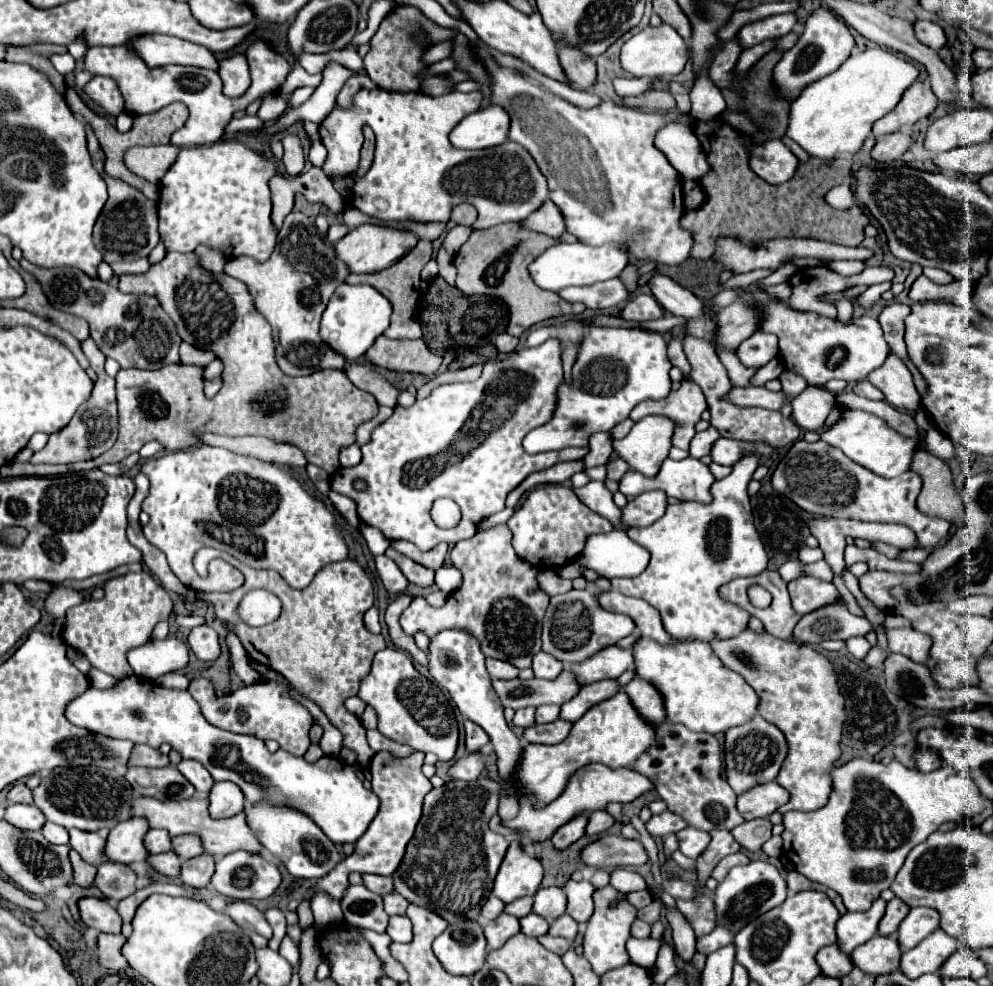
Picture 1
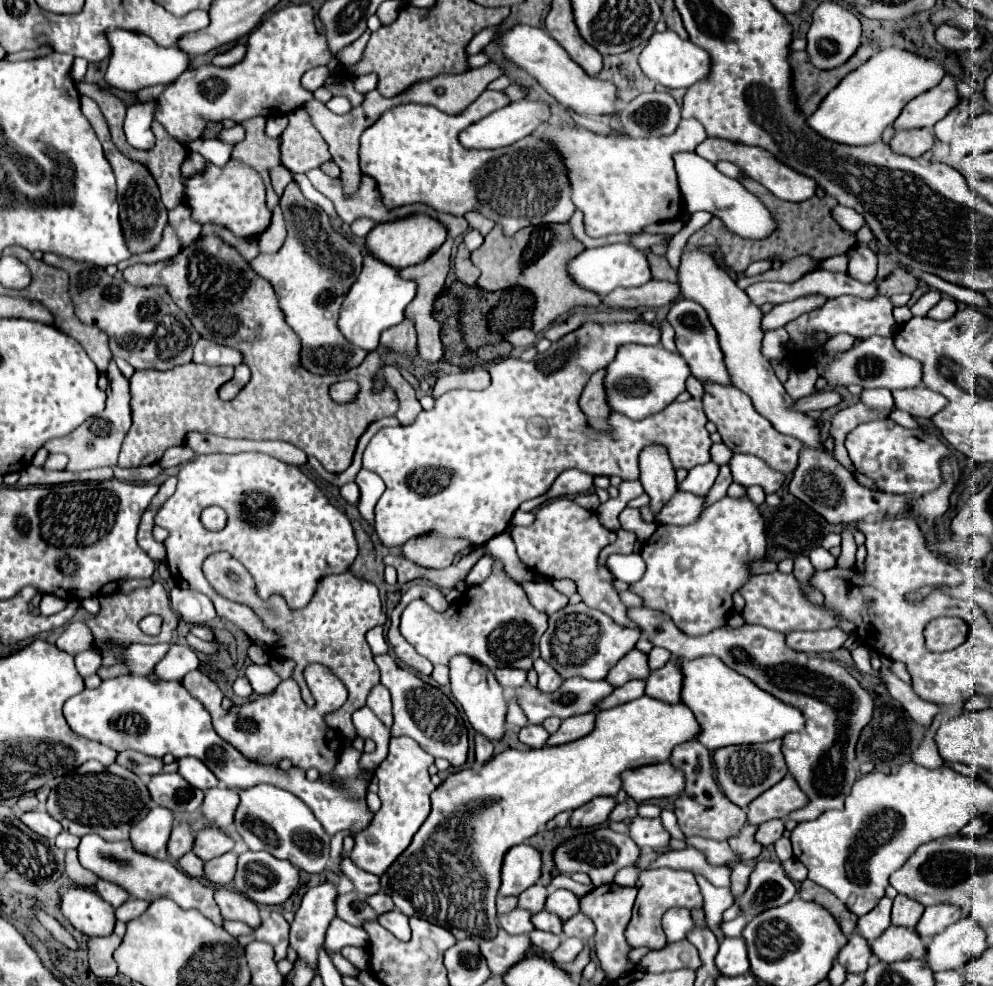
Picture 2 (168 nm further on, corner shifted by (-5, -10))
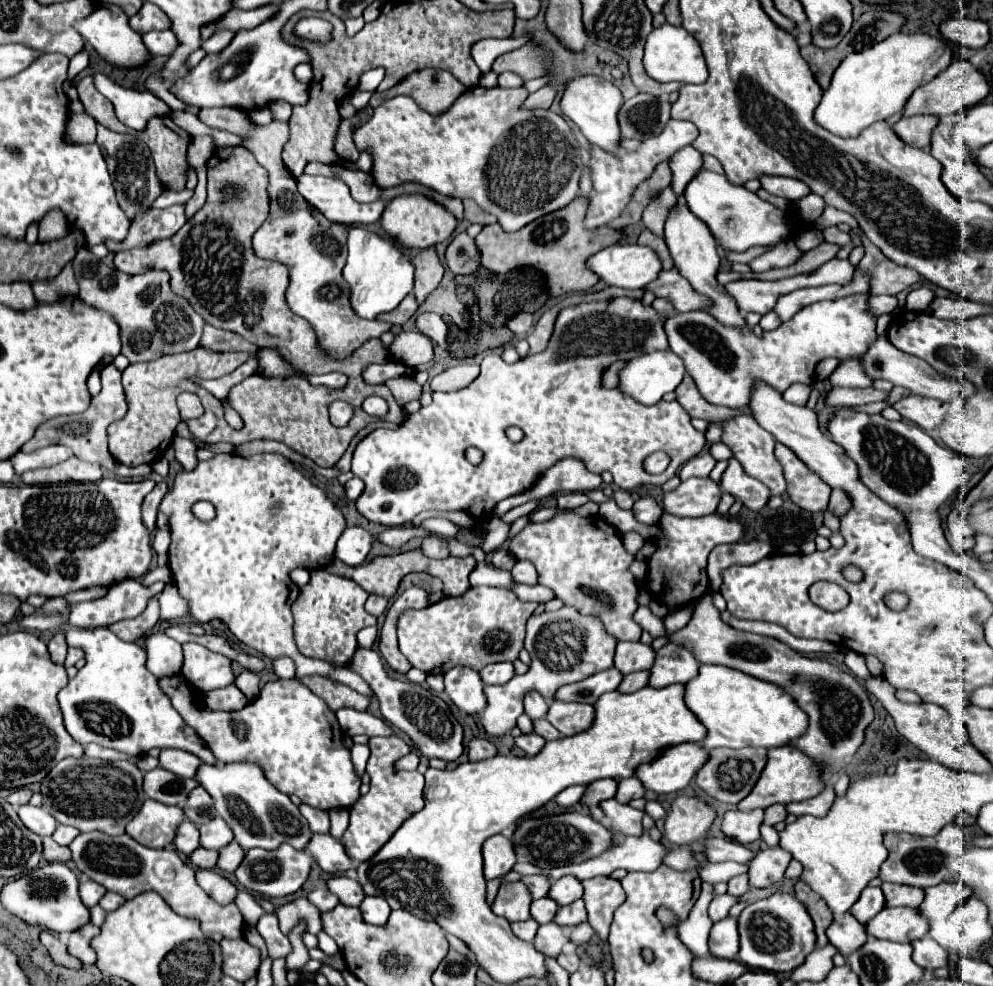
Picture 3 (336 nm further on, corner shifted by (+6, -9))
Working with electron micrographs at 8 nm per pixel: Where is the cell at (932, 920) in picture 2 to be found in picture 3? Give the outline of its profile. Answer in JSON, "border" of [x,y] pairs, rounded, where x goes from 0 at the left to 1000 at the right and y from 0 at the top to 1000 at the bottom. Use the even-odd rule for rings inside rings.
{"border":[[[946,896],[944,900],[936,900],[932,914],[927,916],[927,926],[938,934],[956,928],[966,916],[970,916],[978,908],[978,902],[972,896]]]}

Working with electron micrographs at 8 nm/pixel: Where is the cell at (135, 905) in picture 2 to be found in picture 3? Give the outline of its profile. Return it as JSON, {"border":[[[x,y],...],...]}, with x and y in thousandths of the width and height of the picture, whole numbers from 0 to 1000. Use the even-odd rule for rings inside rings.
{"border":[[[108,904],[108,908],[104,908],[104,912],[100,914],[100,918],[106,922],[106,924],[116,924],[118,920],[122,920],[126,916],[126,912],[122,910],[122,908],[118,908],[118,906],[112,906],[112,904]]]}

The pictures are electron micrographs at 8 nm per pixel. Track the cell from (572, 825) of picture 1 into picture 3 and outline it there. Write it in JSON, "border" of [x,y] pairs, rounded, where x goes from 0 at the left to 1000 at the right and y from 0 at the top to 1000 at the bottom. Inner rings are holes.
{"border":[[[601,790],[601,792],[593,794],[593,798],[587,806],[587,812],[589,812],[589,816],[603,816],[605,812],[619,808],[619,802],[621,802],[619,790]]]}

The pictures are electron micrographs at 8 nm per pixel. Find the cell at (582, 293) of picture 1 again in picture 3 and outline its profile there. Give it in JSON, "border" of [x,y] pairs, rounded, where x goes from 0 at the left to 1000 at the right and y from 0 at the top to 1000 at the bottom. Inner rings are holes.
{"border":[[[678,271],[674,275],[666,275],[666,279],[650,291],[650,295],[658,295],[662,301],[672,301],[678,305],[678,311],[682,315],[712,315],[718,307],[710,303],[710,299],[704,299],[690,281]]]}

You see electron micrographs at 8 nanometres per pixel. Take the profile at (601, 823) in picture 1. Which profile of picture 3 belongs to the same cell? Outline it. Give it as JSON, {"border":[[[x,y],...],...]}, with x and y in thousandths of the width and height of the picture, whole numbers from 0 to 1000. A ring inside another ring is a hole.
{"border":[[[637,786],[633,790],[625,790],[623,792],[623,800],[621,800],[621,812],[623,814],[633,814],[635,810],[644,810],[650,806],[650,798],[646,798],[644,790]]]}

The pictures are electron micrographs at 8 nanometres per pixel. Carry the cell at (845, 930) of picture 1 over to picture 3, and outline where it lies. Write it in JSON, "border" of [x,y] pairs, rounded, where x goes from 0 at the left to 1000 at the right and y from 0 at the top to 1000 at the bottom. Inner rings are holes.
{"border":[[[871,900],[865,914],[857,920],[857,926],[867,936],[875,936],[875,932],[879,932],[889,920],[891,920],[891,910],[887,900]]]}

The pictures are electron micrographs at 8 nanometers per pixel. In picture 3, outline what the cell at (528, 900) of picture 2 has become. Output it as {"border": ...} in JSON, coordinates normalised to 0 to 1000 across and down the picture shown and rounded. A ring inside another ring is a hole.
{"border":[[[531,887],[531,889],[527,889],[527,894],[533,900],[533,904],[537,906],[537,912],[545,912],[553,906],[553,900],[555,900],[553,887]]]}

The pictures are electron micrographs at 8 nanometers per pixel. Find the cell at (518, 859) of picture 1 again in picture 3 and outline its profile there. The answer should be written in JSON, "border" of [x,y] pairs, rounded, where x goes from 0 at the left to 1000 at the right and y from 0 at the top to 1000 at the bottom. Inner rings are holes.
{"border":[[[496,847],[486,855],[486,871],[488,871],[488,891],[498,891],[509,887],[519,877],[519,863],[511,849]]]}

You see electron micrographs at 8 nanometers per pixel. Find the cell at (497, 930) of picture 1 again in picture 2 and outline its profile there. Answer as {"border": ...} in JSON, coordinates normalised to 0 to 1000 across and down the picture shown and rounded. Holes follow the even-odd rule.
{"border":[[[518,921],[514,927],[506,929],[502,933],[504,941],[510,943],[512,947],[532,947],[536,945],[536,935],[534,935],[534,925],[530,923],[524,923],[524,921]]]}

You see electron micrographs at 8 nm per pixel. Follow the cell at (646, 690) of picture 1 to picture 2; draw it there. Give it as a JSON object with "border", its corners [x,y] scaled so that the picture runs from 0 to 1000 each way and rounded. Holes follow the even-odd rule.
{"border":[[[675,669],[671,675],[659,680],[653,690],[649,704],[673,714],[683,714],[685,712],[685,698],[687,698],[687,684],[683,675]]]}

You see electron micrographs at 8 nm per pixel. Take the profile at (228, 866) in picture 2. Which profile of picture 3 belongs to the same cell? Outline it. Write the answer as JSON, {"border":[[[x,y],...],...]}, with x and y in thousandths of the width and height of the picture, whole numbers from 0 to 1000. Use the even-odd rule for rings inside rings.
{"border":[[[233,853],[229,859],[223,861],[223,869],[219,873],[219,879],[225,883],[237,883],[243,877],[243,871],[247,869],[245,859],[239,853]]]}

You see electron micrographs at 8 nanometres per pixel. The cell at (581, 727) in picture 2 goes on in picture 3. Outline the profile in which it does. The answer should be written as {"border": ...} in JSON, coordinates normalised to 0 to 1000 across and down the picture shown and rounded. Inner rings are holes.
{"border":[[[557,711],[551,723],[551,731],[565,741],[565,745],[585,743],[595,737],[599,729],[599,717],[591,713]]]}

